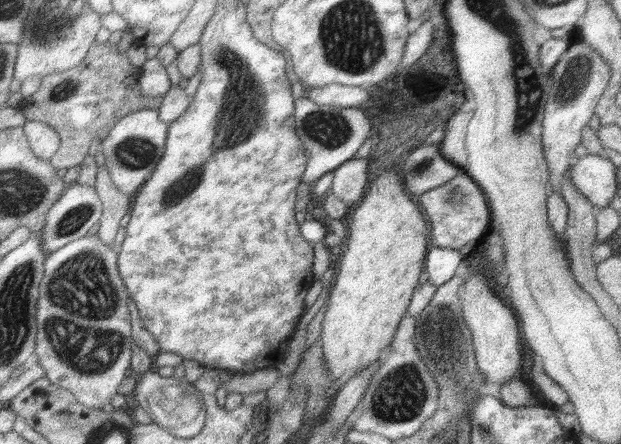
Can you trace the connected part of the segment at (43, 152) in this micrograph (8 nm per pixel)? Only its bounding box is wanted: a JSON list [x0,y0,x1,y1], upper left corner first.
[23,121,61,161]

